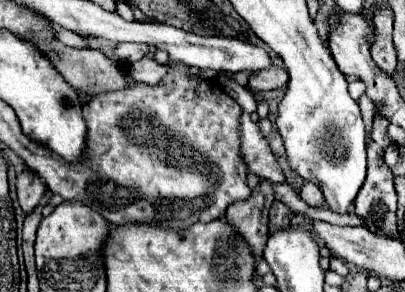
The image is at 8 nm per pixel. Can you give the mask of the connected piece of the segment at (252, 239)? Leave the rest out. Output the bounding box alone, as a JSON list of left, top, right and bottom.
[226,182,274,260]

